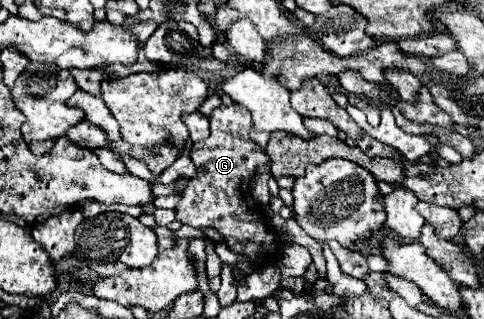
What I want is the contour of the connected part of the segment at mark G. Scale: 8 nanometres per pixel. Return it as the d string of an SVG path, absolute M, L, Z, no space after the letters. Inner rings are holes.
M233 103L229 107L221 105L209 121L211 135L195 142L190 151L193 163L203 167L203 171L199 171L183 191L183 199L177 205L177 217L181 223L197 229L215 227L225 237L227 247L235 253L243 253L251 263L261 263L261 257L265 257L265 261L273 261L279 257L279 237L275 229L269 227L267 219L259 219L259 215L265 213L249 193L251 175L257 167L269 163L267 155L249 137L253 127L251 115L245 107Z

